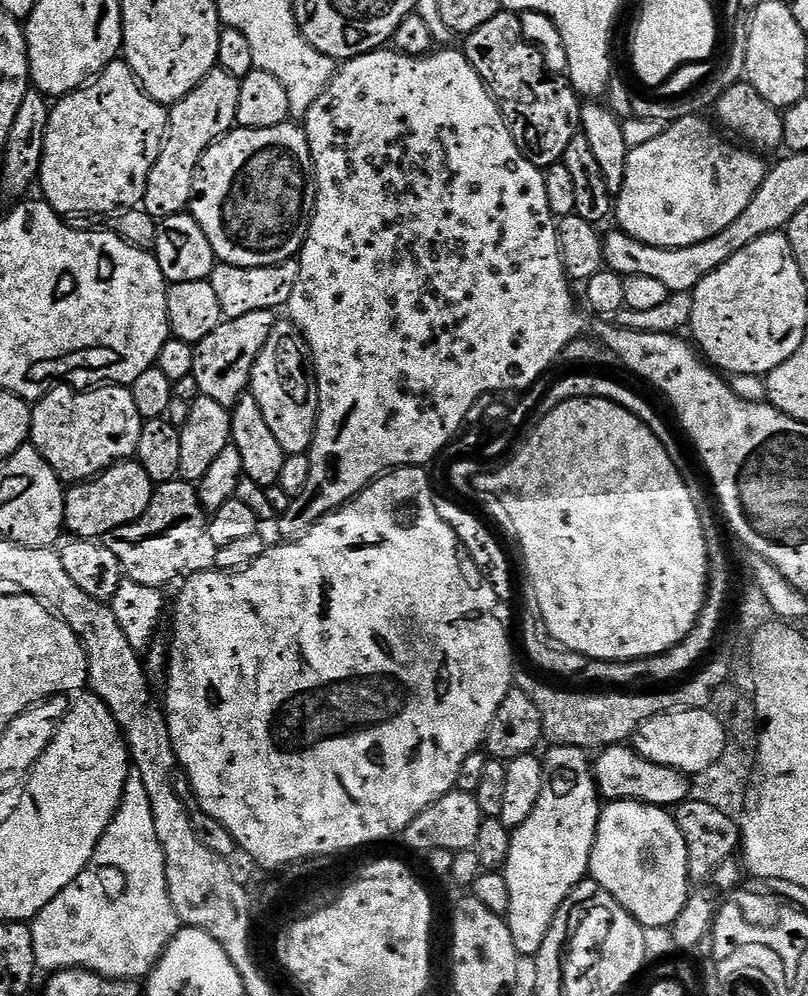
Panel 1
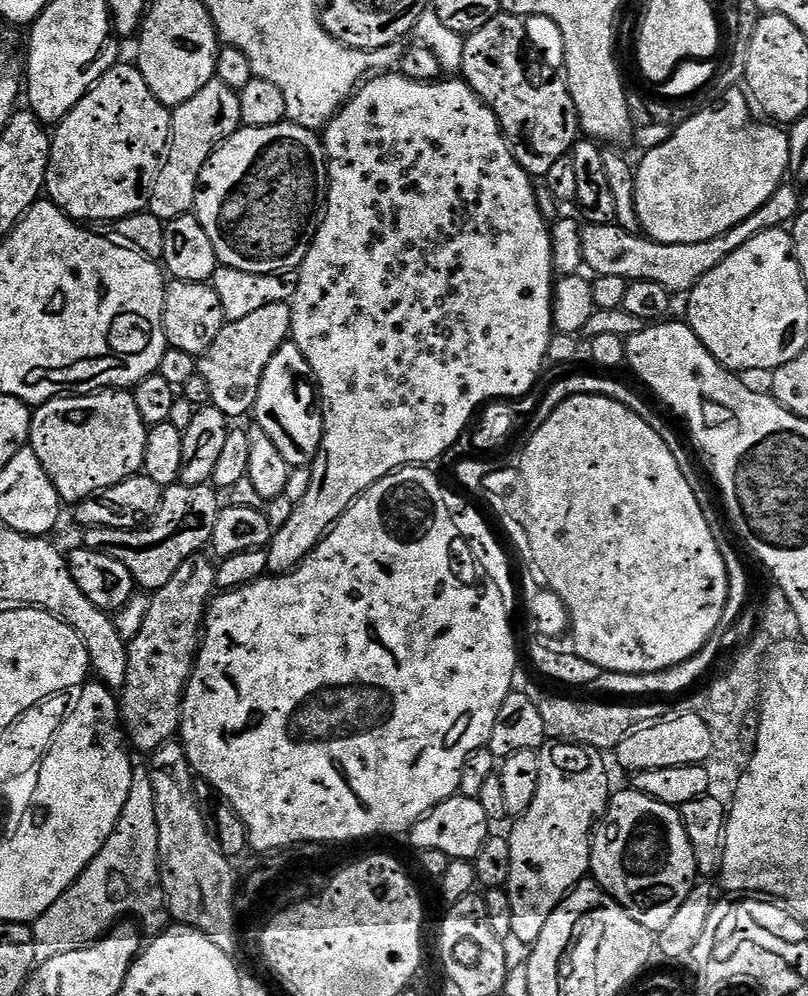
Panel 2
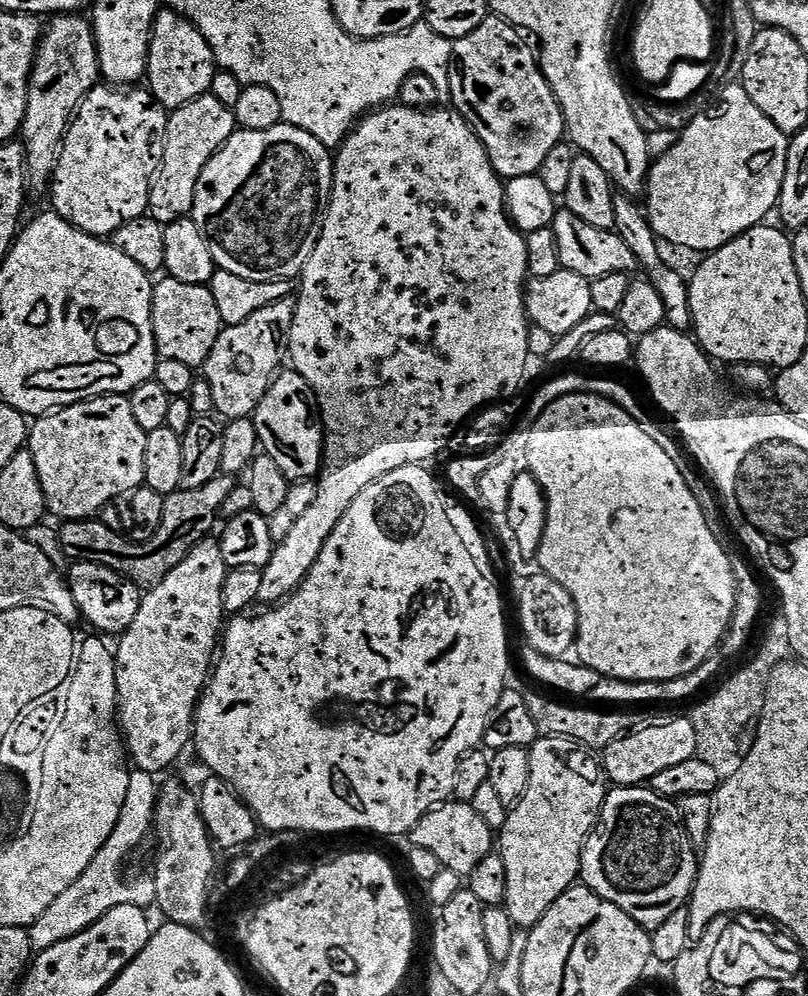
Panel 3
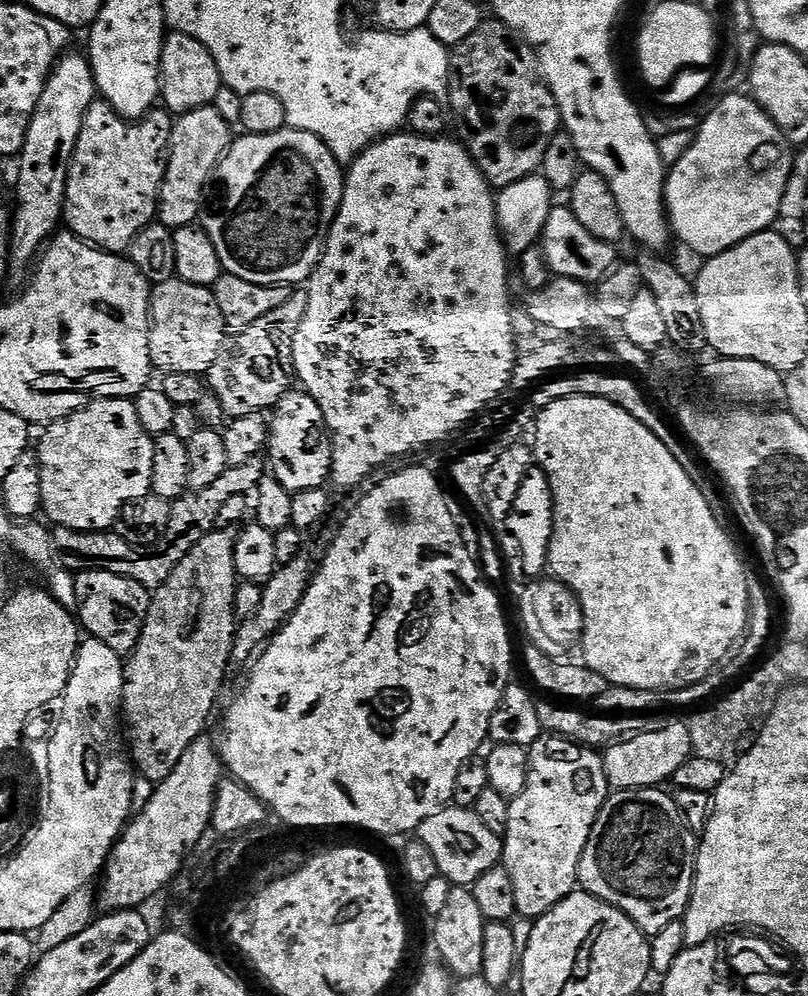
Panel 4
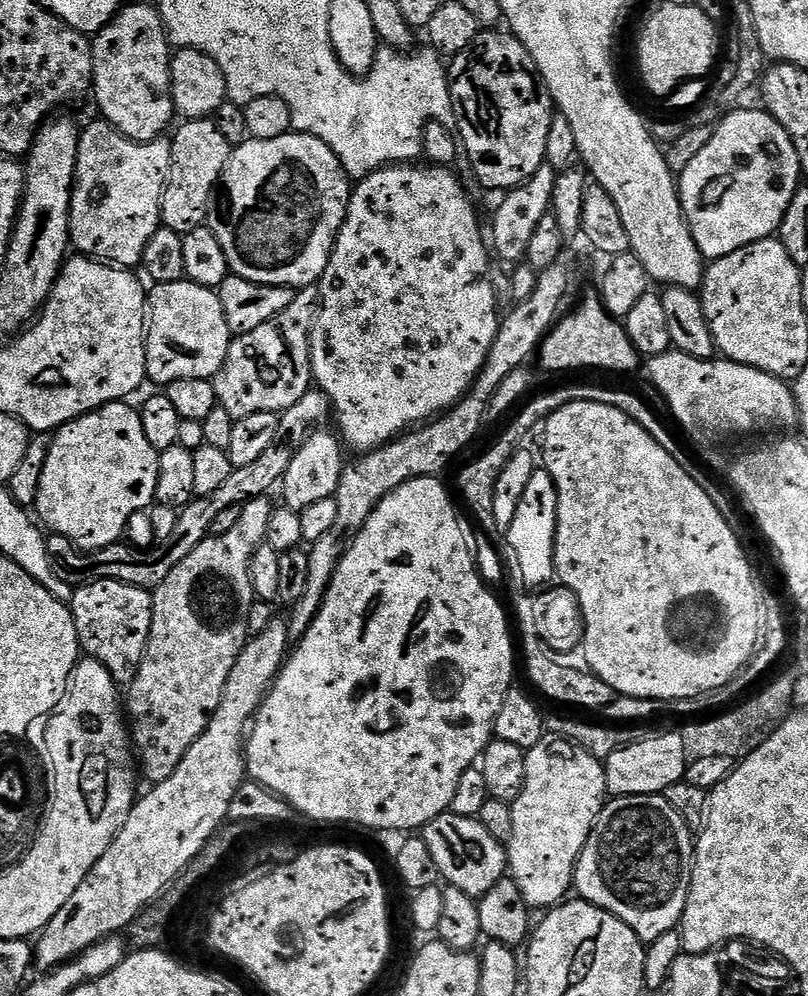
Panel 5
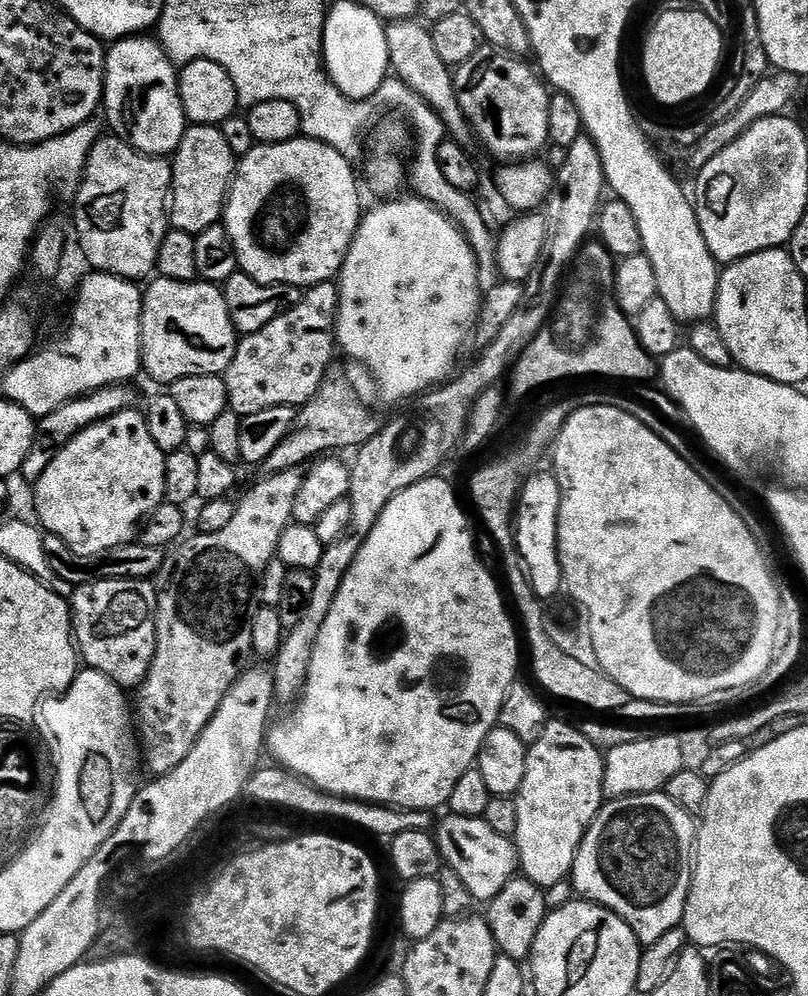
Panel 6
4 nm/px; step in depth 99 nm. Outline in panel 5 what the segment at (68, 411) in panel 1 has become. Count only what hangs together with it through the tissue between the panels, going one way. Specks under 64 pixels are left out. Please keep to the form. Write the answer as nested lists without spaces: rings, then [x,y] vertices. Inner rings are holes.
[[[128,402],[103,404],[101,408],[96,408],[92,412],[88,412],[85,416],[79,416],[77,420],[72,420],[69,424],[63,424],[61,428],[56,429],[52,436],[52,445],[46,454],[46,466],[42,470],[42,482],[38,486],[38,494],[36,495],[36,503],[34,505],[35,515],[38,517],[39,523],[49,533],[61,536],[62,538],[70,538],[70,542],[74,542],[74,546],[85,548],[88,552],[93,552],[99,548],[105,548],[117,543],[125,535],[132,515],[138,510],[150,507],[156,498],[160,453],[156,451],[154,446],[150,446],[150,442],[146,439],[146,434],[142,430],[140,413],[135,407],[131,408],[130,405],[131,403]]]

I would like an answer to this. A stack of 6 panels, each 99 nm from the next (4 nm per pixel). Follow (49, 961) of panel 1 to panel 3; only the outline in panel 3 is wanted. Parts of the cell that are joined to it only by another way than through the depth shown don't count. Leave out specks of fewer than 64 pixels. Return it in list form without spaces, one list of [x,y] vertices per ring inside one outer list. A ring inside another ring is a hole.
[[[139,770],[132,772],[130,786],[127,787],[126,802],[122,814],[110,838],[98,852],[90,866],[66,891],[45,910],[30,926],[32,946],[37,953],[45,952],[50,946],[94,926],[102,914],[114,910],[119,904],[133,904],[147,909],[156,903],[156,881],[124,880],[124,863],[132,856],[132,851],[153,831],[156,819],[156,800],[160,797],[157,777]]]

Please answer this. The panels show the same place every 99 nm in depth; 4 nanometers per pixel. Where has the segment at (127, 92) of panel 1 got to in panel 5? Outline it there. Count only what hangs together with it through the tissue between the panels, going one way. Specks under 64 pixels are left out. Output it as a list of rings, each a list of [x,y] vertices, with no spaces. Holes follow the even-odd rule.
[[[96,118],[93,124],[84,124],[78,142],[76,180],[72,183],[70,206],[70,244],[77,253],[91,259],[107,262],[125,270],[132,270],[143,261],[144,251],[162,226],[160,207],[164,201],[164,187],[168,185],[168,172],[172,168],[171,139],[161,138],[139,144],[126,138],[113,124]]]

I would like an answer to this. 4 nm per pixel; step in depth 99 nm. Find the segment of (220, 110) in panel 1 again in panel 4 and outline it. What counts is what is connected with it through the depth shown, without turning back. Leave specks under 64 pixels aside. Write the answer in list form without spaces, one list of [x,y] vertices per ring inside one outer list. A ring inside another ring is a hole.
[[[211,106],[183,113],[173,123],[172,137],[168,143],[168,154],[164,170],[164,181],[160,187],[158,220],[173,230],[197,223],[200,206],[204,198],[204,187],[212,178],[212,171],[234,139],[234,128]]]

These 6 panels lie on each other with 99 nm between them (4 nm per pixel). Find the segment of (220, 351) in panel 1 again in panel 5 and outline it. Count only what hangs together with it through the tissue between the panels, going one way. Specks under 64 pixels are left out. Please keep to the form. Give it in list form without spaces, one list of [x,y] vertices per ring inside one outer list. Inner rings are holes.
[[[309,286],[299,289],[293,295],[290,306],[282,310],[282,314],[274,314],[274,318],[270,318],[270,322],[262,322],[258,330],[250,330],[250,334],[242,334],[233,339],[226,354],[226,362],[222,362],[222,370],[218,370],[218,374],[212,380],[216,399],[221,409],[225,408],[236,420],[263,412],[284,414],[310,391],[314,384],[312,379],[312,326],[319,303],[319,287]]]

